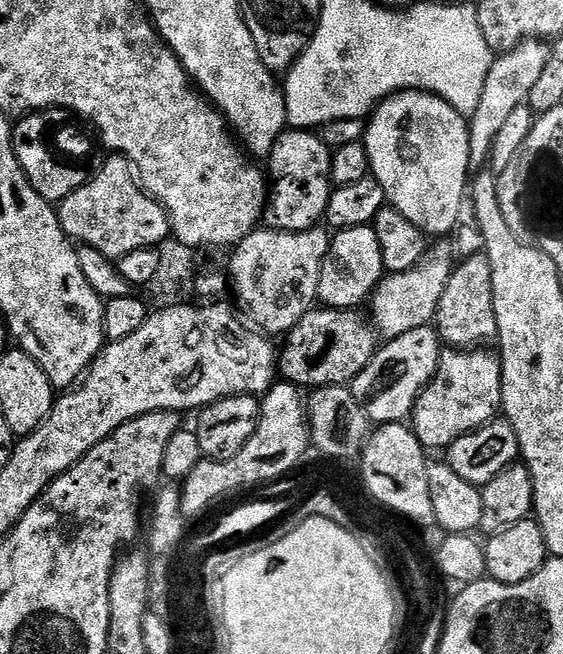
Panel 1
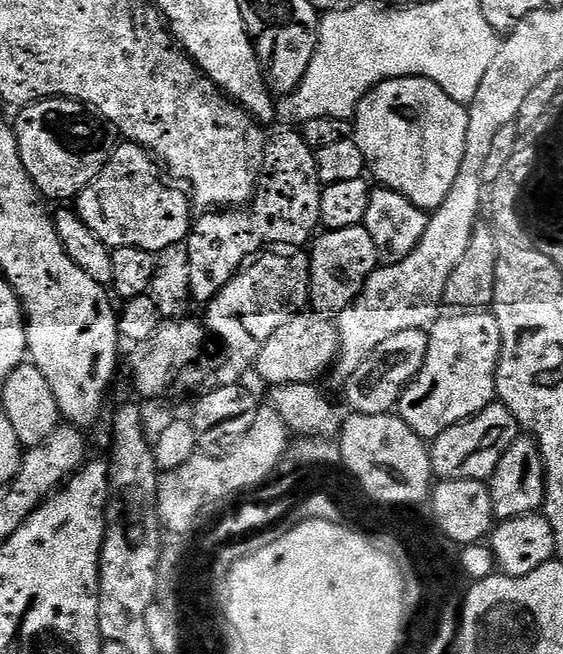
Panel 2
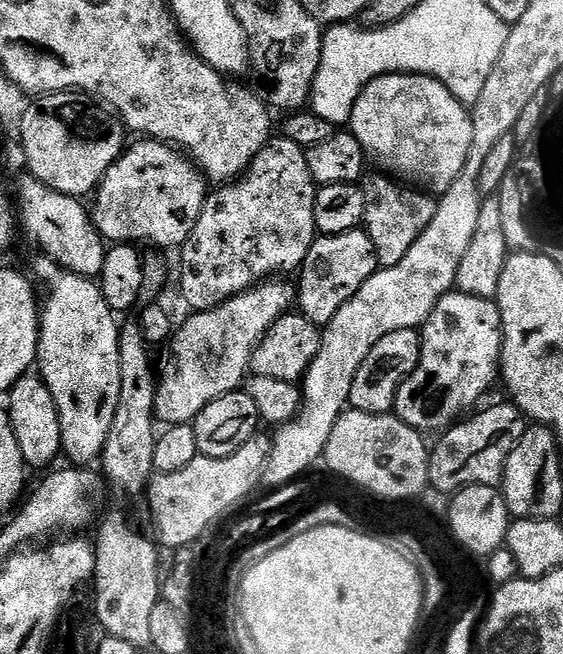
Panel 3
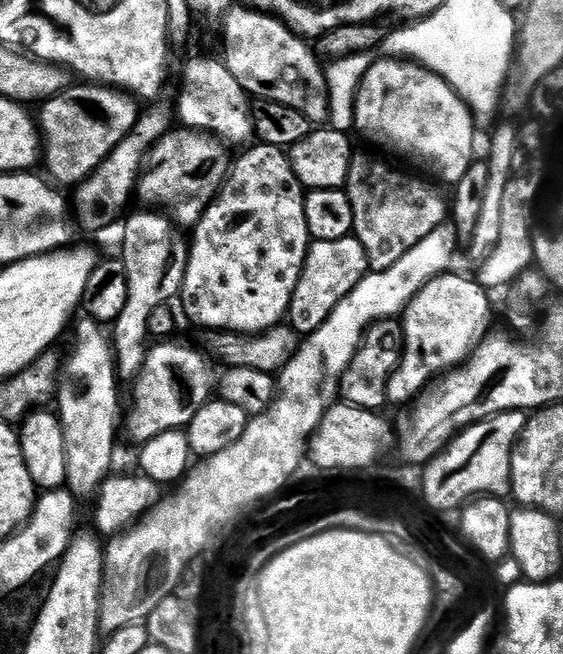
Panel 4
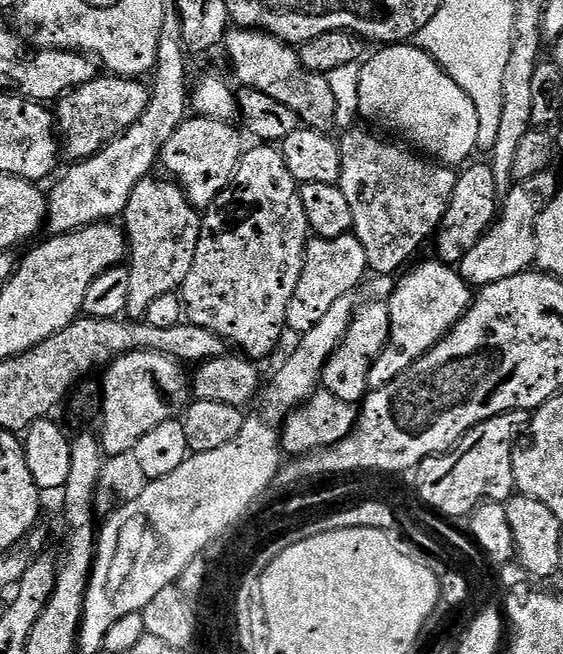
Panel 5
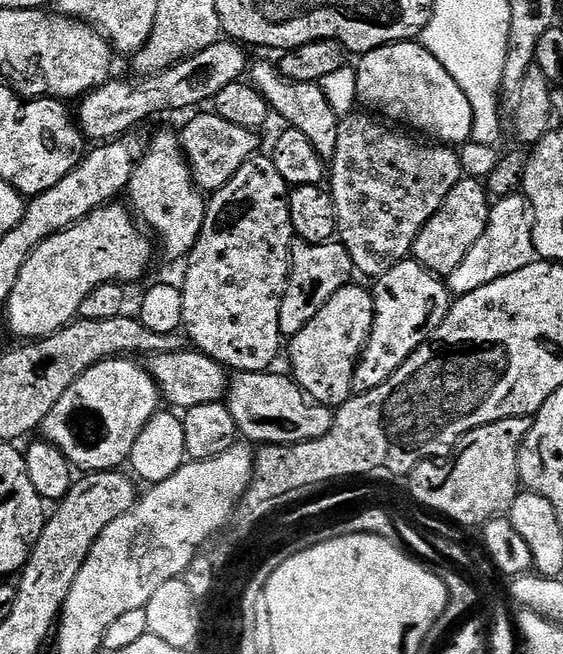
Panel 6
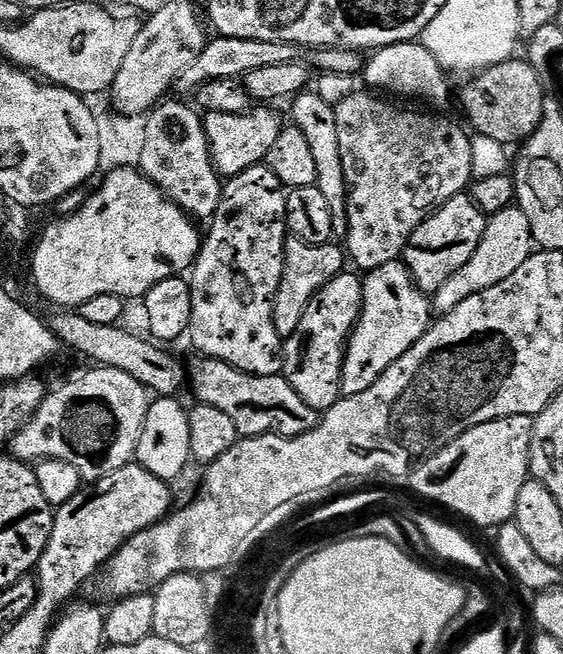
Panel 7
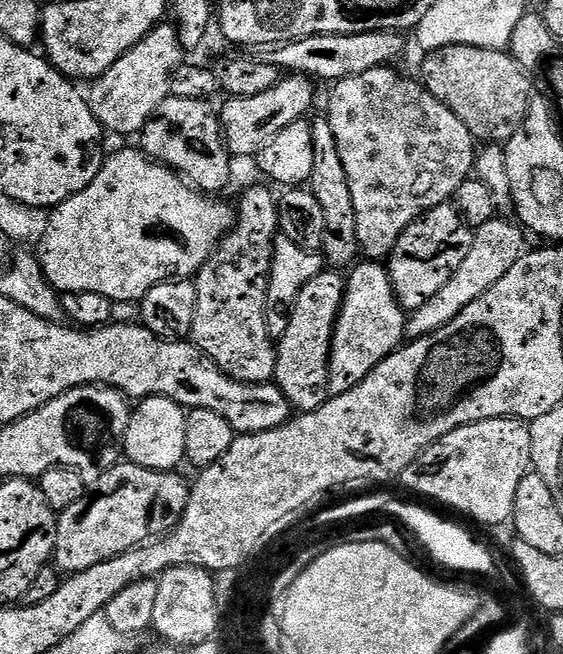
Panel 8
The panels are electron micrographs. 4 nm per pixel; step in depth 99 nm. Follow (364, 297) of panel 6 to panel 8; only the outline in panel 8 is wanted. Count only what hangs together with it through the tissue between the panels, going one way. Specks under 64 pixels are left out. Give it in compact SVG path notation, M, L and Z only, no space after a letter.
M325 270L318 278L310 278L302 286L302 294L290 305L286 334L276 344L276 387L286 394L297 413L318 410L329 400L328 363L332 349L332 335L340 307L344 301L345 277L336 270Z

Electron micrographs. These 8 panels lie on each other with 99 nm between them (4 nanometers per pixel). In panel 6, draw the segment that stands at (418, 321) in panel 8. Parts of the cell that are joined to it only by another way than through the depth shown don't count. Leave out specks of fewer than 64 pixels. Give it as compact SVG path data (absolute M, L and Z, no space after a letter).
M520 194L501 196L492 204L492 213L482 238L478 238L470 254L462 258L462 266L458 266L458 270L454 270L446 277L449 293L453 297L465 296L478 290L478 286L486 286L498 278L514 274L514 270L522 270L522 266L531 264L536 259L531 204Z

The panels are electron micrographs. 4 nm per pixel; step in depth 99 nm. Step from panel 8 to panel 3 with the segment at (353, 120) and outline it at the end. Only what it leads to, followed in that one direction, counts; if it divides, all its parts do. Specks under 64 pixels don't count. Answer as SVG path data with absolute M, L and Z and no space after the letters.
M379 175L370 177L368 181L365 179L362 184L362 228L367 232L370 242L374 242L379 267L389 268L402 262L410 246L414 246L426 226L430 226L437 201L431 195L401 186L387 175Z

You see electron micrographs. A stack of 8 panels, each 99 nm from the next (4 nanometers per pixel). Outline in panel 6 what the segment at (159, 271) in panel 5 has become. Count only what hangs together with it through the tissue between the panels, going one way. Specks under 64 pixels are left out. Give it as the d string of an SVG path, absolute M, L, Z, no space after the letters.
M175 131L160 132L149 144L147 141L140 162L128 183L127 196L131 211L152 227L151 235L158 244L160 239L165 254L172 260L178 259L179 256L180 259L187 257L202 234L208 206L205 193L197 188L192 178L192 167L188 165L184 146Z

